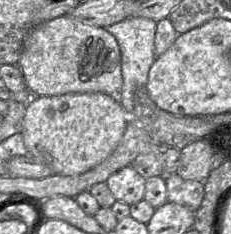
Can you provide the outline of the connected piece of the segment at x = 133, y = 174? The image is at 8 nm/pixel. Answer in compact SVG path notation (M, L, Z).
M131 166L115 172L105 183L118 202L133 205L144 199L146 179Z

